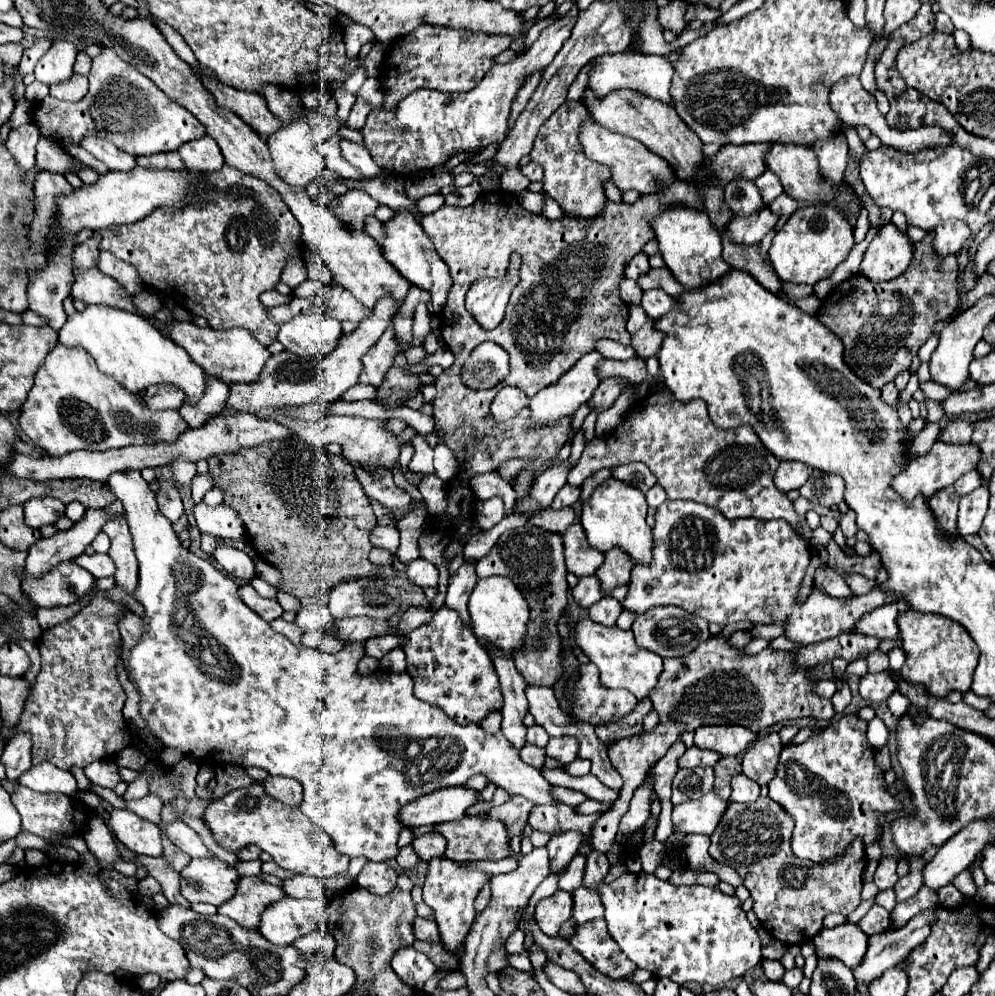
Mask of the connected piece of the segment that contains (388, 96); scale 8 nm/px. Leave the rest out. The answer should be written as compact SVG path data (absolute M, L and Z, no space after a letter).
M418 28L418 32L410 32L410 36L404 36L400 40L394 40L390 44L390 50L384 54L382 60L382 92L384 92L384 108L394 110L402 98L406 98L416 88L434 88L434 90L446 90L446 92L470 92L478 80L486 76L486 72L496 64L494 58L510 48L510 40L502 40L502 36L482 36L482 32L454 32L450 28Z

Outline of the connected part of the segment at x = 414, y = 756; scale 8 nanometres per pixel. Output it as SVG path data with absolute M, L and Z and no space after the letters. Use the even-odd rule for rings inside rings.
M118 472L118 474L110 476L108 486L116 494L116 498L124 504L124 510L126 510L124 516L128 520L128 526L130 526L130 532L134 538L136 558L138 558L138 588L136 588L134 596L146 610L142 616L142 636L138 638L136 646L128 654L128 674L130 674L130 678L136 684L138 694L140 694L140 716L144 718L150 734L156 740L160 740L164 748L174 748L174 750L182 752L184 756L198 760L198 762L238 764L242 768L256 766L256 768L266 770L270 776L296 778L304 786L304 800L300 804L300 810L332 838L334 848L340 854L346 854L348 858L362 856L362 858L372 860L372 862L388 862L388 860L396 858L398 834L404 828L404 824L400 822L398 816L406 804L410 804L416 798L430 794L434 790L456 786L456 784L466 784L468 778L472 778L474 774L480 774L480 772L486 774L488 780L492 780L498 788L504 788L510 794L520 794L534 804L560 804L552 796L552 784L542 776L542 772L538 768L530 768L528 764L522 764L516 748L512 748L510 742L502 734L490 736L480 726L478 726L478 732L472 732L470 728L462 728L454 720L450 720L450 716L446 716L446 712L442 712L438 706L430 706L430 704L418 700L414 696L414 690L412 690L414 682L410 680L408 672L402 672L402 674L374 672L374 674L360 676L358 674L358 662L364 658L364 646L362 646L364 642L348 642L348 644L344 644L344 648L340 652L326 654L326 652L320 652L318 648L306 648L302 644L296 646L286 636L274 632L272 626L264 618L260 618L254 610L250 610L240 600L238 584L230 576L224 576L224 572L214 568L212 562L198 558L196 554L192 554L190 550L186 550L182 546L182 542L178 540L178 536L172 528L172 522L166 520L166 516L162 516L158 510L156 492L140 476L140 472Z

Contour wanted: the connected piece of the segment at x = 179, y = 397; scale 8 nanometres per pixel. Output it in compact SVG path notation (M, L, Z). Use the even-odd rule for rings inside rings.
M158 384L150 386L144 392L144 400L154 410L168 410L168 408L180 408L184 404L184 392L174 384Z

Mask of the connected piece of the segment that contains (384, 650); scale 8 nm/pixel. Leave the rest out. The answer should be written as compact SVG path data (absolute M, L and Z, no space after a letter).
M394 634L376 636L376 638L366 640L366 654L380 660L380 658L386 656L390 650L400 648L400 646L402 646L402 638L398 638L398 636L394 636Z

